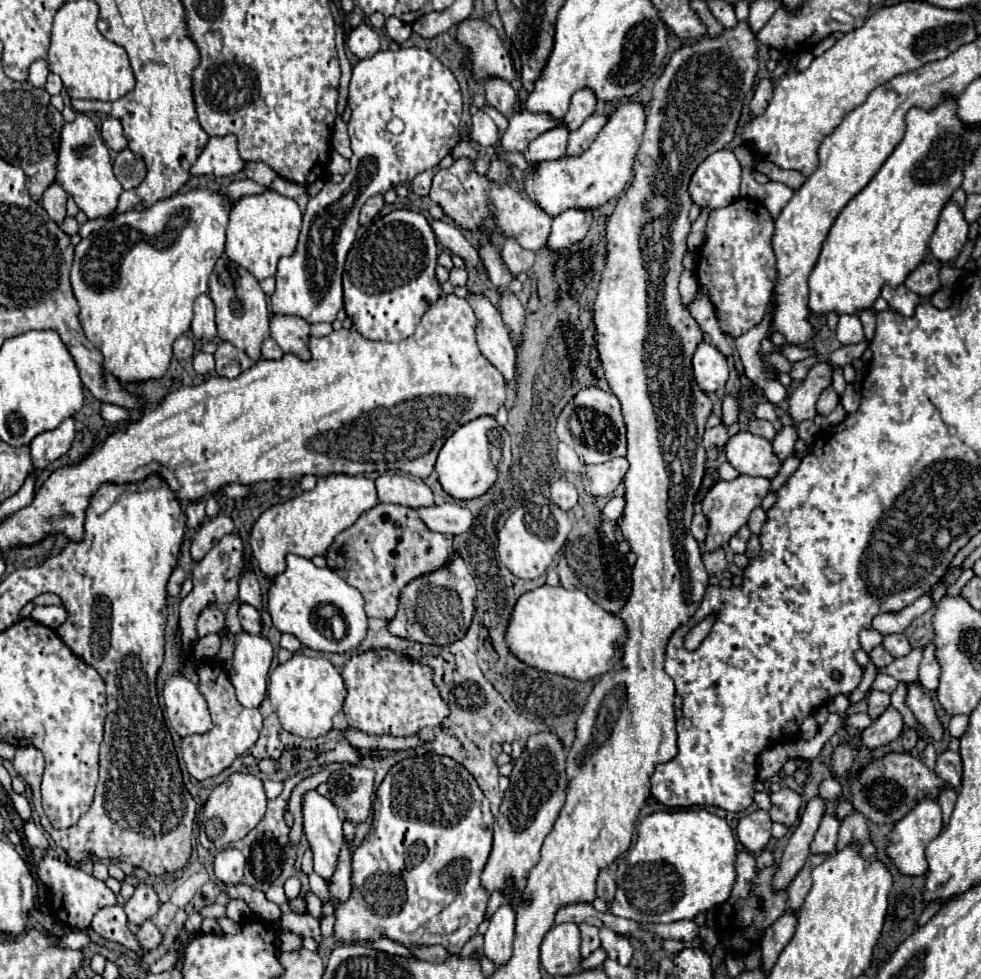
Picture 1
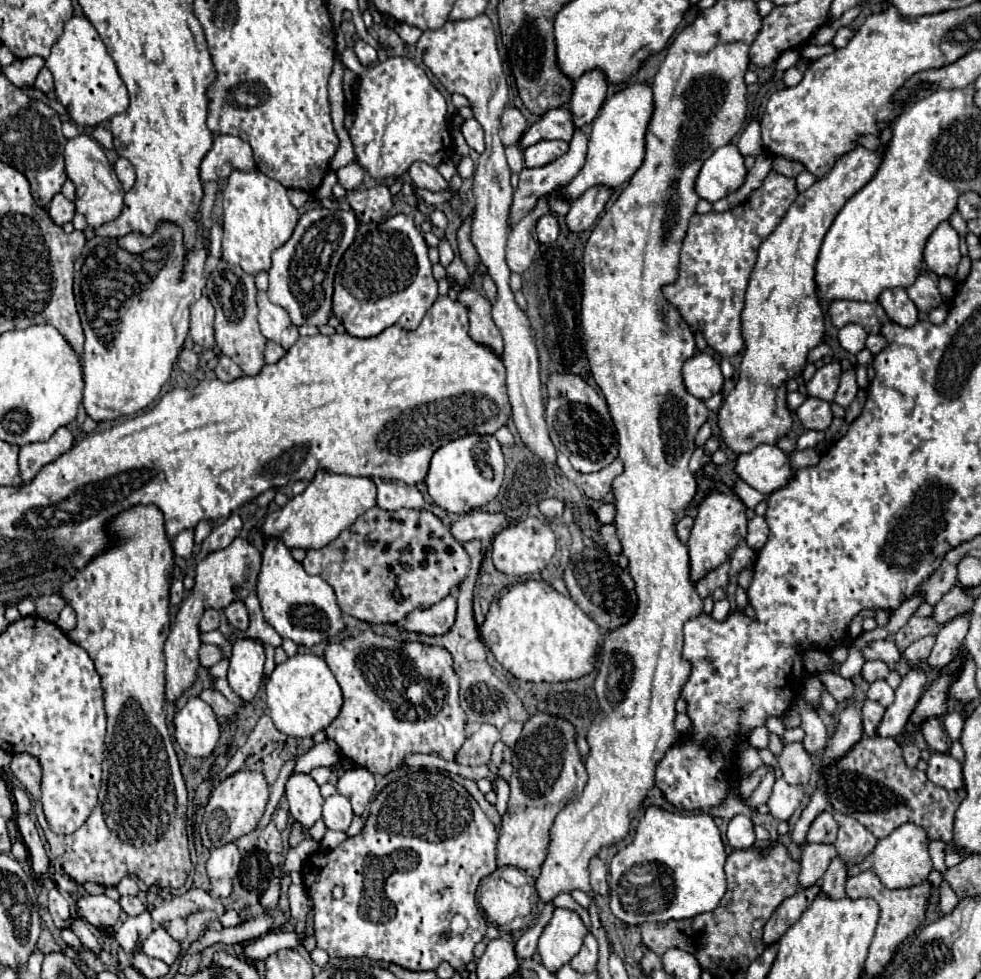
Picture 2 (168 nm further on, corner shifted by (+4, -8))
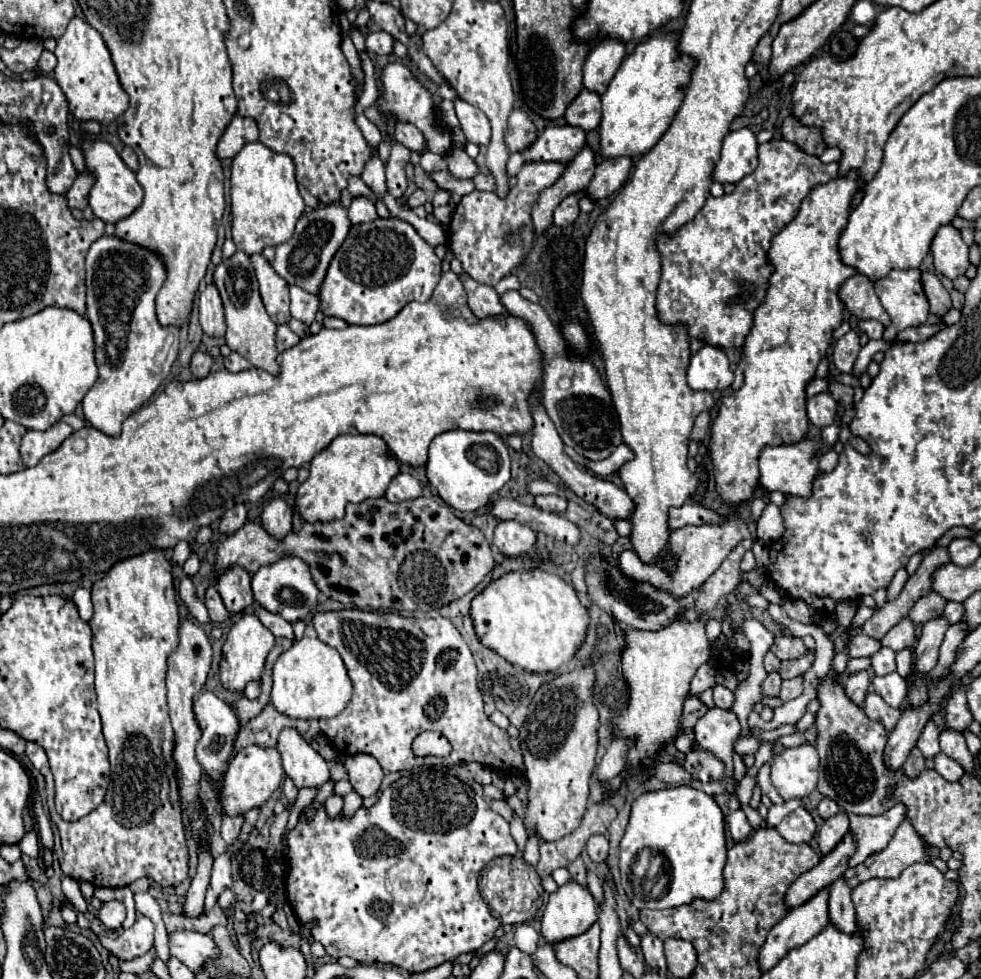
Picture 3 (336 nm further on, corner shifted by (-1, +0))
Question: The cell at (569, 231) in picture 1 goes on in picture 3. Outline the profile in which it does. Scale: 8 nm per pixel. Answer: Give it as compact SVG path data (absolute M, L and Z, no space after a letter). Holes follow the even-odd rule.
M617 157L615 161L603 161L595 167L595 175L585 191L585 195L593 201L605 199L613 195L629 177L633 161L629 157Z

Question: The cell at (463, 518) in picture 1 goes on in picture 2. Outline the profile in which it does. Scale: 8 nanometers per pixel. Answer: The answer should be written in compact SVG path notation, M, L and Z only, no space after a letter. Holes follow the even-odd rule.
M472 511L466 515L460 515L452 525L450 531L454 539L460 543L480 539L480 541L490 541L500 529L514 525L516 519L506 517L504 513L486 513L486 511Z

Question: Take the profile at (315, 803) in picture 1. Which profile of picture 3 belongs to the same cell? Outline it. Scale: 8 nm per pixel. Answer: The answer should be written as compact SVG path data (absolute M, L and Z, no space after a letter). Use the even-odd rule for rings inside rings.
M283 729L277 749L283 757L283 769L287 777L293 779L297 789L321 789L329 781L327 761L313 751L313 747L295 729Z

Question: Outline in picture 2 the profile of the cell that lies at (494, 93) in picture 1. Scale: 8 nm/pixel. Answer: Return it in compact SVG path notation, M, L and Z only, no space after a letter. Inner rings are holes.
M506 107L502 121L500 121L500 139L502 143L508 145L518 145L522 133L528 129L526 119L522 117L522 113L514 107Z

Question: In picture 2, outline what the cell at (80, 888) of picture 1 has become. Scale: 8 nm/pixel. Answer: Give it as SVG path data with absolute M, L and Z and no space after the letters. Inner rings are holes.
M86 895L78 899L76 905L80 915L96 929L110 929L110 933L114 933L114 927L118 925L118 917L122 913L118 901L106 895Z

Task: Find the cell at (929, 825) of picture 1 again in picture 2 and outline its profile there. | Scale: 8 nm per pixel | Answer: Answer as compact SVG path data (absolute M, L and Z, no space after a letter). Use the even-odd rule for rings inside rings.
M904 823L902 827L894 829L888 837L880 839L872 855L868 855L860 865L854 865L848 869L848 877L858 875L862 871L874 871L876 877L882 881L884 887L888 889L900 889L900 887L910 887L918 885L924 879L928 879L928 873L932 871L932 859L928 855L928 839L926 831L916 827L914 823Z

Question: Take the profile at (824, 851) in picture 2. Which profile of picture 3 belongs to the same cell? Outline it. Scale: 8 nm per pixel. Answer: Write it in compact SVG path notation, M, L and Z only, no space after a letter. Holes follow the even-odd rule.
M839 813L839 817L831 817L831 821L825 821L817 833L817 843L819 843L821 853L823 855L831 853L843 841L847 833L849 833L847 813Z

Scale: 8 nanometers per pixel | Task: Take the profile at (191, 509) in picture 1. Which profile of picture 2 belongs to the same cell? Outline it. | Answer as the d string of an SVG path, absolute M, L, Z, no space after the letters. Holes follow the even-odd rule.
M182 531L182 533L172 541L174 555L184 557L184 559L186 559L186 557L190 557L192 547L194 547L194 531Z

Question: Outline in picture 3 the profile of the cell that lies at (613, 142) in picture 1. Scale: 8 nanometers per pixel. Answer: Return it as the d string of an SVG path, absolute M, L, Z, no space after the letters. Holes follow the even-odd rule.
M659 35L639 43L621 63L609 83L609 89L601 97L603 119L599 125L599 155L603 159L637 159L651 151L651 147L667 131L671 117L675 117L683 101L683 89L689 83L691 69L693 59L677 55L675 35Z

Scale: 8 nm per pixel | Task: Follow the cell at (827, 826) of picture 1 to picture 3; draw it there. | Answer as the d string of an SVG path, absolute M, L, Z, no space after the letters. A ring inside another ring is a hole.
M823 799L823 801L817 805L817 811L819 811L821 819L831 819L831 817L835 817L837 813L841 813L839 805L837 805L833 799Z

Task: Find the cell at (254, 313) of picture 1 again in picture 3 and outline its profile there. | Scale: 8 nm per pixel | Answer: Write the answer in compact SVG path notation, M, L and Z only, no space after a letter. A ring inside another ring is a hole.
M237 251L233 257L223 259L217 265L213 279L221 293L223 307L225 307L225 321L227 321L225 341L229 349L245 357L253 367L275 375L279 371L277 361L275 361L277 359L277 349L275 349L277 325L267 317L267 311L263 307L263 301L259 295L259 281L255 277L255 267L251 259L243 251Z

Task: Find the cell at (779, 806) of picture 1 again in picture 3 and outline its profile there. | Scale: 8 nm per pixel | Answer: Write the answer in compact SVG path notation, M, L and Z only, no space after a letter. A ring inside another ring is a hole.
M811 745L785 749L773 759L771 779L779 795L787 799L803 799L817 787L817 751Z

